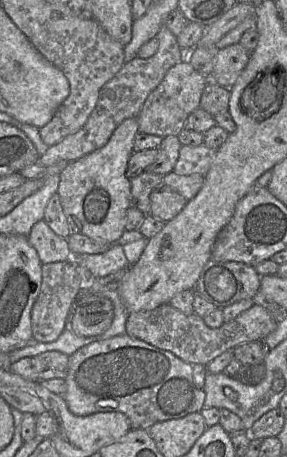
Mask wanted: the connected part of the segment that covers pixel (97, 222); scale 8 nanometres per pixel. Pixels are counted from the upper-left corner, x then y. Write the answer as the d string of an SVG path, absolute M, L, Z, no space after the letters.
M137 118L124 120L113 132L109 141L97 149L66 166L60 174L57 194L66 215L71 233L79 233L105 244L115 244L125 231L127 210L131 206L131 185L127 175L128 161L134 153L133 144L138 133Z

